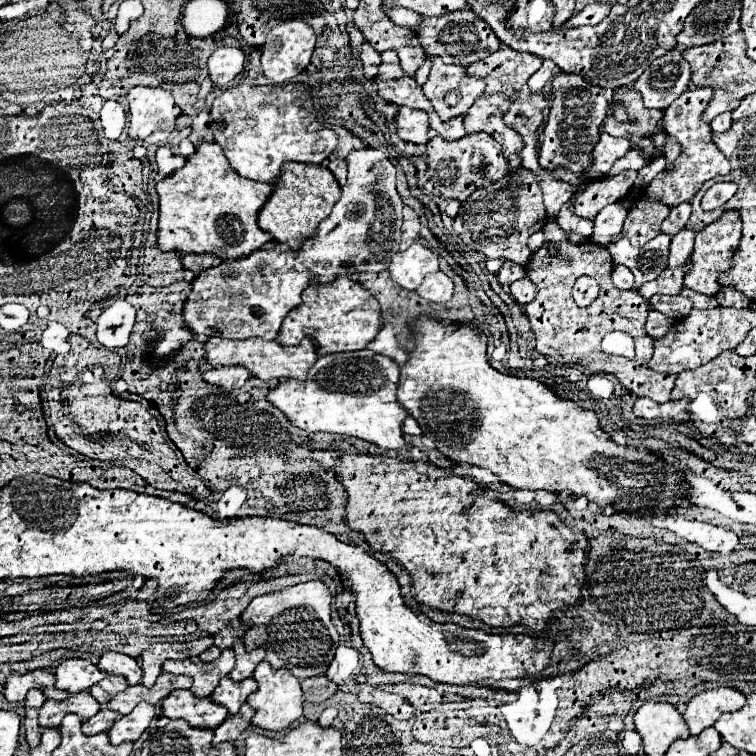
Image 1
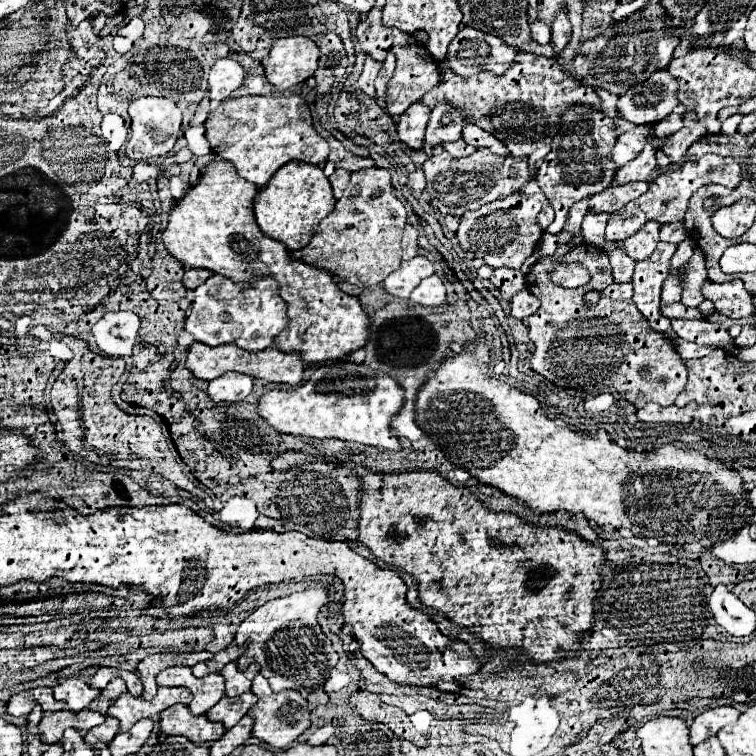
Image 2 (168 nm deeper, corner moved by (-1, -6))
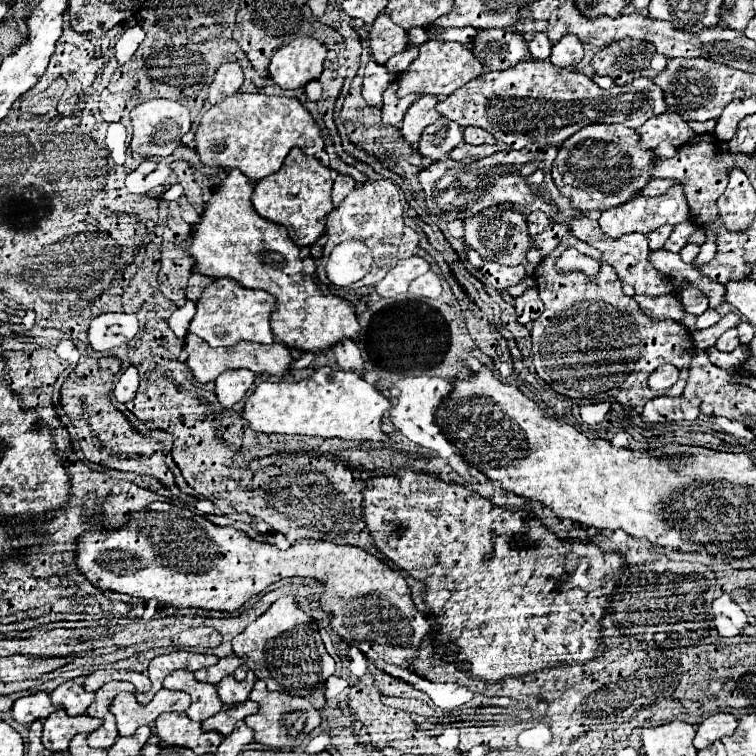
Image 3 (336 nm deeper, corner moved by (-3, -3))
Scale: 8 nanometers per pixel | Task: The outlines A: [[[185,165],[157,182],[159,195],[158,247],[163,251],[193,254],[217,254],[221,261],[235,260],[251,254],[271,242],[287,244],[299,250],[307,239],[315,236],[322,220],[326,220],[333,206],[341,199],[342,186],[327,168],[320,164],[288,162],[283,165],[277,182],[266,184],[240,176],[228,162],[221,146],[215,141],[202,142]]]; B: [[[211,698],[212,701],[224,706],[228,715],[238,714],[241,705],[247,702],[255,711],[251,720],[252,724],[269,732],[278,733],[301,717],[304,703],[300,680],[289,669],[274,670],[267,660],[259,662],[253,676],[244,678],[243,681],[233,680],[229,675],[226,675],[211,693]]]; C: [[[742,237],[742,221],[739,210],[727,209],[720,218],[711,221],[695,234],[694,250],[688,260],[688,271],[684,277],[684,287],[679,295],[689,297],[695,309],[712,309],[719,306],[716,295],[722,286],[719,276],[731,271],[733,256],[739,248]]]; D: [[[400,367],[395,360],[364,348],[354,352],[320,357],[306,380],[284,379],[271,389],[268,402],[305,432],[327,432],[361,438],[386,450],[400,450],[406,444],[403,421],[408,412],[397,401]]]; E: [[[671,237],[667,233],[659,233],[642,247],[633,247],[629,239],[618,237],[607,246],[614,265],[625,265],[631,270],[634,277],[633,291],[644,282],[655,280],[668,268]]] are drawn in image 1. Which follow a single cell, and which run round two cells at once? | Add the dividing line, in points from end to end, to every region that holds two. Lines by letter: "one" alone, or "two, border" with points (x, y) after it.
A: two, border (272, 184), (272, 191), (258, 212), (257, 223), (270, 235), (273, 241)
B: two, border (251, 677), (257, 683), (257, 687), (246, 698), (246, 701)
C: two, border (684, 287), (689, 287), (696, 292), (715, 297)
D: one
E: one

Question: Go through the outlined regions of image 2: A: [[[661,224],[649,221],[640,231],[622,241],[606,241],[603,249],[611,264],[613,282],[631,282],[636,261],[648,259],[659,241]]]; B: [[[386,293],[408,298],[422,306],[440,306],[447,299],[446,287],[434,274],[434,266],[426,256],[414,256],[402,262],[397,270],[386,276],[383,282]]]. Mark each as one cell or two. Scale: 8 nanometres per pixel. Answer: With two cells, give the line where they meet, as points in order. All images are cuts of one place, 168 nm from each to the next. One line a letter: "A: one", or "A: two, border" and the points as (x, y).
A: two, border (606, 252), (620, 248), (635, 261)
B: two, border (434, 274), (426, 277), (410, 295)

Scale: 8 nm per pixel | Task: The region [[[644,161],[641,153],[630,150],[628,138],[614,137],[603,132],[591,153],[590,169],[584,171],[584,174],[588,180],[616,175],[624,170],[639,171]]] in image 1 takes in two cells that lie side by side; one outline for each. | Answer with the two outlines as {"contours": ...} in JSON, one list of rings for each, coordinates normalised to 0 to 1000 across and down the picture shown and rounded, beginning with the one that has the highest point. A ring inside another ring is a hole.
{"contours":[[[[794,176],[792,187],[788,188],[786,200],[782,202],[780,224],[772,226],[775,238],[802,234],[815,212],[829,204],[829,200],[833,200],[831,183]]],[[[840,198],[829,200],[823,209],[815,212],[806,226],[804,233],[824,229],[825,225],[840,225],[845,226],[852,220],[852,209],[848,202]]]]}

